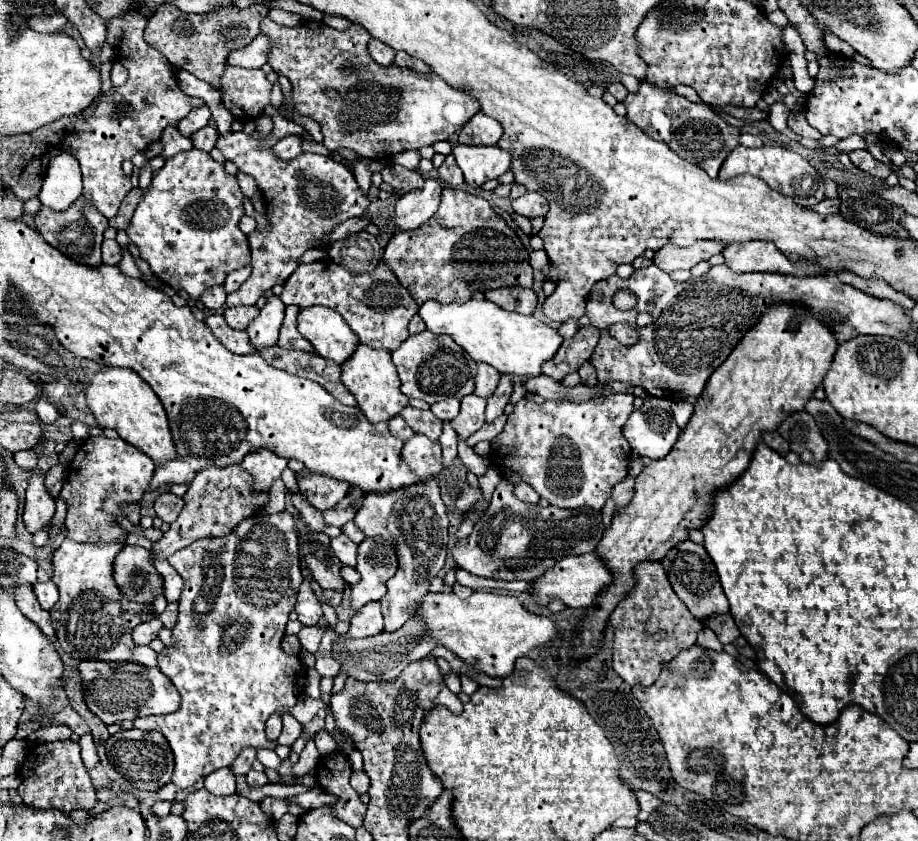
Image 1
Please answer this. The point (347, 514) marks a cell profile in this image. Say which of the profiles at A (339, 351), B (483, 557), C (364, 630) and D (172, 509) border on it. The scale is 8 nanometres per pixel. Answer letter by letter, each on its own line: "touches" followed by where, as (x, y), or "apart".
A: apart
B: apart
C: apart
D: apart

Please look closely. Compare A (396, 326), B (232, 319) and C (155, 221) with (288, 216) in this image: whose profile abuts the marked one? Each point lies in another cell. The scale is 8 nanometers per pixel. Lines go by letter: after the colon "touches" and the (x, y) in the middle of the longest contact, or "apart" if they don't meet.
A: touches (291, 273)
B: touches (240, 305)
C: touches (250, 250)

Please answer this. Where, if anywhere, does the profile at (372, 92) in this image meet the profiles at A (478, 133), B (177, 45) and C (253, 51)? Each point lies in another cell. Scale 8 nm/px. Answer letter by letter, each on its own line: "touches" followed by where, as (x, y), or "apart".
A: touches (467, 121)
B: touches (260, 22)
C: touches (269, 44)

